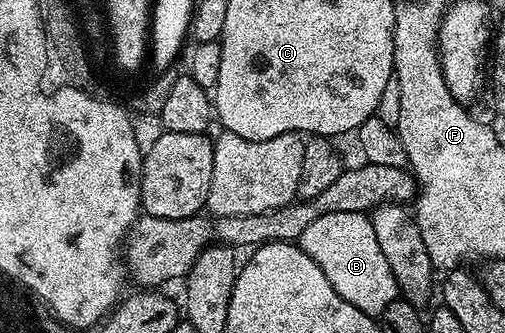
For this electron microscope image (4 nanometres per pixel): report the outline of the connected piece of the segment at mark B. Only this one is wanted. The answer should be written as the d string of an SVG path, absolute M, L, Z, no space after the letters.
M336 211L320 215L320 219L312 219L312 223L304 227L296 244L316 263L316 267L320 267L320 271L324 271L324 275L328 275L328 283L336 287L336 295L352 303L352 307L380 315L388 303L399 300L398 281L392 267L388 267L388 259L384 259L384 251L378 253L380 243L367 214Z

